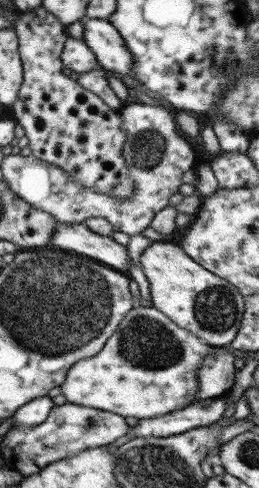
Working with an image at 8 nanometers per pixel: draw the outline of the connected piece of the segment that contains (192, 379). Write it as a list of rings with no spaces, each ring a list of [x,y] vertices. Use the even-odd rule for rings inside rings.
[[[133,307],[119,323],[119,329],[107,339],[107,343],[95,357],[81,359],[75,365],[71,365],[71,369],[67,370],[67,377],[64,377],[63,385],[60,385],[61,393],[67,403],[103,409],[121,417],[147,419],[163,416],[184,409],[194,401],[199,389],[199,368],[202,367],[204,357],[216,348],[207,345],[186,329],[181,329],[153,307]]]

